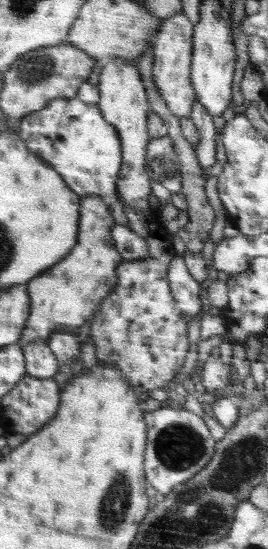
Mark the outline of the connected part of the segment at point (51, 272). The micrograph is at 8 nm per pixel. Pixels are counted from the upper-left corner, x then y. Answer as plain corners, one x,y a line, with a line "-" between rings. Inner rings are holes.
93,195
83,197
80,201
79,241
67,255
69,259
65,257
65,261
57,262
26,283
31,297
31,317
18,342
22,348
37,341
47,343
57,330
69,330
75,334
79,325
91,317
93,309
100,306
101,299
108,298
119,285
117,274
124,258
117,251
112,237
115,221
109,213
109,207
103,203
103,198

